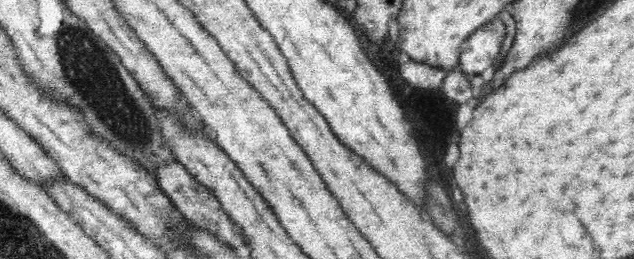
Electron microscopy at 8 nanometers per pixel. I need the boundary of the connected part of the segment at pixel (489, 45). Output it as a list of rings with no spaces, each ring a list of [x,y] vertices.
[[[498,16],[469,35],[462,42],[459,58],[459,67],[463,75],[469,79],[475,75],[488,76],[502,49],[504,37],[506,26]]]

